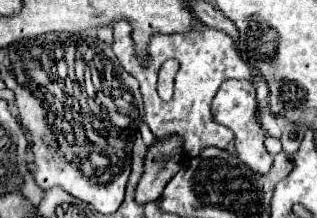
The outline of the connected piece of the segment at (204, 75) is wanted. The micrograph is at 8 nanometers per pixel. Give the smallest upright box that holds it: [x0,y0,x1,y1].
[112,21,252,157]

